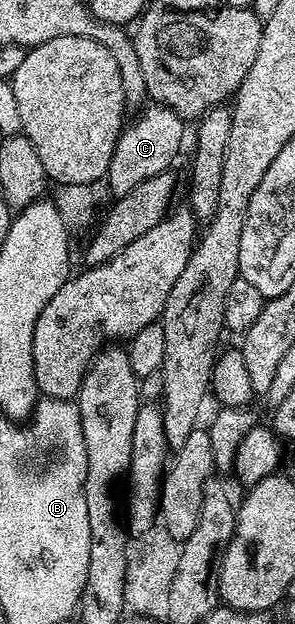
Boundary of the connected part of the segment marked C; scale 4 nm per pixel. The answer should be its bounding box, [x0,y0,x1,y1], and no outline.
[105,103,184,197]

